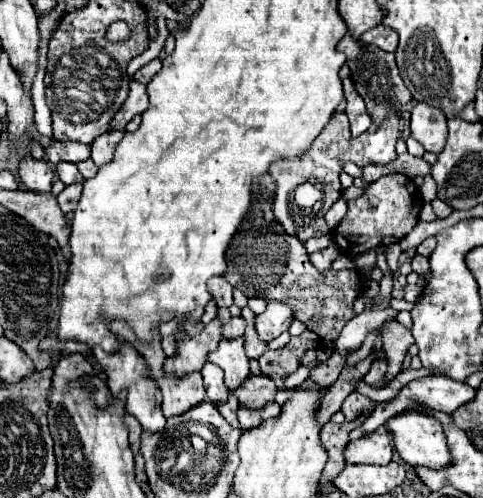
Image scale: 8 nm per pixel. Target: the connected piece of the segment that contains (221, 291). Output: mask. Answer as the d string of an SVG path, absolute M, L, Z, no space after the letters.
M215 277L209 281L209 289L213 293L213 299L219 307L229 307L233 303L233 287L223 279L223 277Z

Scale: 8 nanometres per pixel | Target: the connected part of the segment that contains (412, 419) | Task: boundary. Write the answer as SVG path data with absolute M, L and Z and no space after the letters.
M405 411L405 413L399 413L397 417L389 419L387 429L393 433L395 447L405 463L409 463L413 467L427 467L427 469L445 469L451 465L453 457L449 453L449 445L447 445L443 427L437 419L423 415L423 413Z

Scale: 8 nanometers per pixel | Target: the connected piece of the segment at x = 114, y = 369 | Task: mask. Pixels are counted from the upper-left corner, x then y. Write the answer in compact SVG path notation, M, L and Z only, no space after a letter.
M121 339L121 343L123 343L123 345L121 345L119 351L113 353L113 355L105 353L101 347L95 347L95 349L93 349L93 355L95 355L95 359L103 365L105 373L107 373L107 385L109 385L111 393L113 393L113 395L119 395L121 391L127 391L127 401L125 401L127 413L133 415L133 417L141 423L141 427L143 427L145 431L157 433L157 431L161 431L161 429L165 427L165 417L163 417L163 413L161 413L161 391L157 389L155 381L149 379L147 367L145 367L145 361L141 359L141 355L139 355L129 343L125 343L123 339Z

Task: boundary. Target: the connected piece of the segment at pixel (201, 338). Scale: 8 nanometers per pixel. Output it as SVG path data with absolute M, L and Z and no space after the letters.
M213 319L209 325L205 325L205 329L197 337L179 333L177 341L179 341L177 355L165 359L163 371L167 375L187 377L195 371L201 371L201 367L207 363L207 353L221 341L221 323Z

